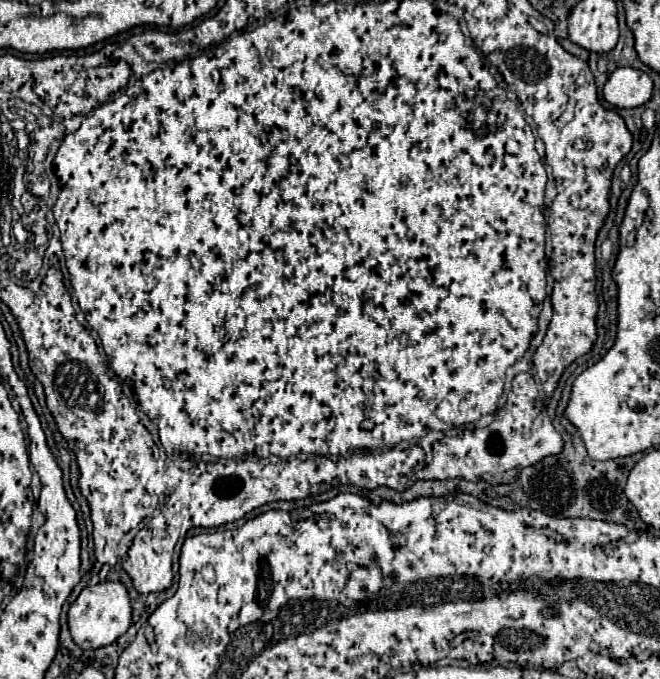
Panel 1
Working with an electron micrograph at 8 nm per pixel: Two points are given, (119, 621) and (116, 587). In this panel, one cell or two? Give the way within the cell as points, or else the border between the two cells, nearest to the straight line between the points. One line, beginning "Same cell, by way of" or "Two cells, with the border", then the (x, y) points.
Same cell, by way of (123, 604)

